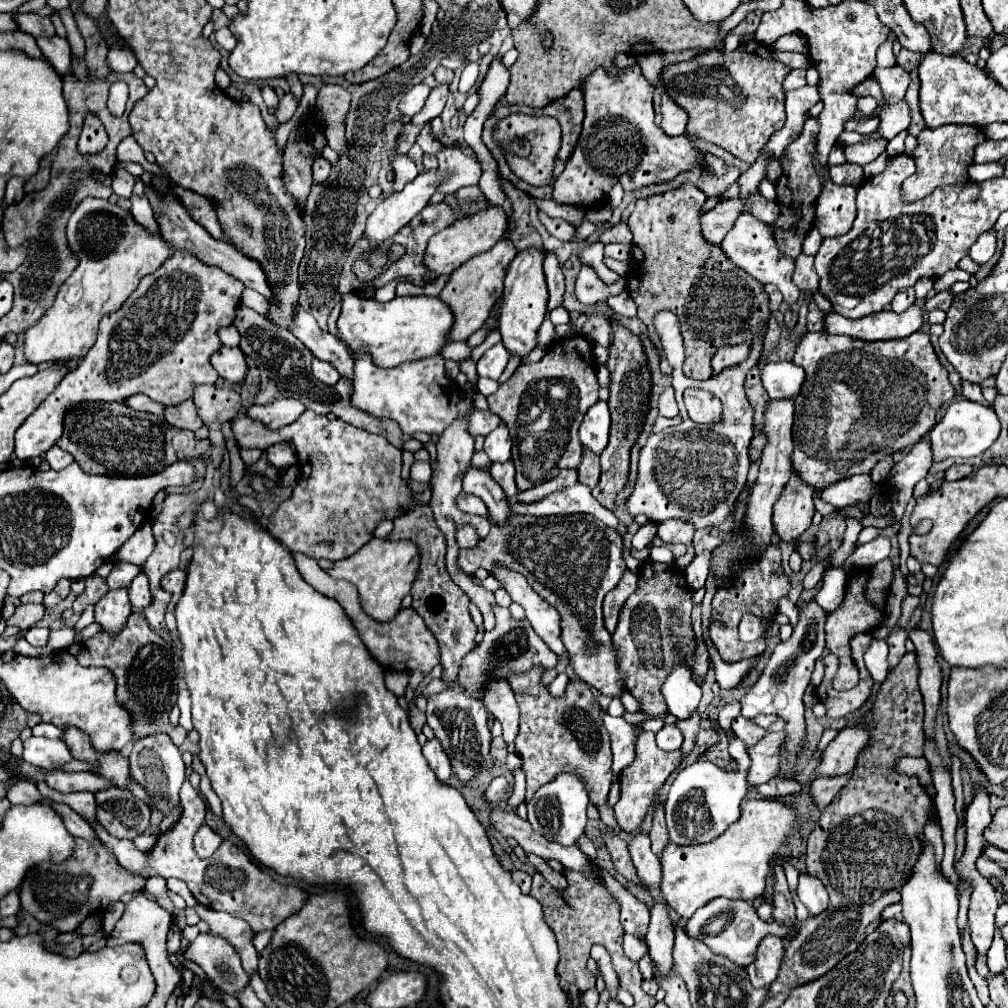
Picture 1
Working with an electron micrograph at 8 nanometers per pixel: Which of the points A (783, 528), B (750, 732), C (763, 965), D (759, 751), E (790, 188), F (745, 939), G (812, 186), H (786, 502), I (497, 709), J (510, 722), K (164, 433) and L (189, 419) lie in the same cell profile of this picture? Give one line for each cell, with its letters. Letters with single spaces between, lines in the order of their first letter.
A H
B
C
D
E G
F
I J
K
L

